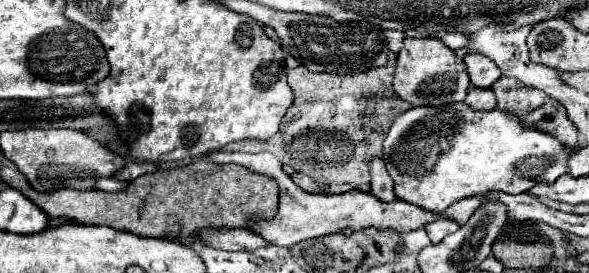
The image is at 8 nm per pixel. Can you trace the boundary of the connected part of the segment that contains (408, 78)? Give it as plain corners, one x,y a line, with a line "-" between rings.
406,37
404,47
398,53
396,73
394,73
394,91
400,99
412,105
430,105
442,107
456,101
464,101
470,79
462,59
438,37

